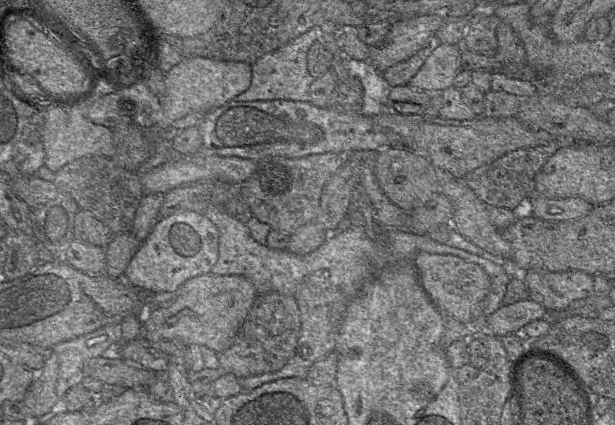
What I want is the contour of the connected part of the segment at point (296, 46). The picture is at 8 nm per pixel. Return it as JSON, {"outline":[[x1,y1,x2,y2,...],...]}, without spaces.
{"outline":[[315,26,280,48,264,54,254,64,251,64,252,81,250,87,234,100,243,102,259,100,309,101,310,87,315,78,308,71,307,55,315,42,321,43,321,35,321,26]]}

